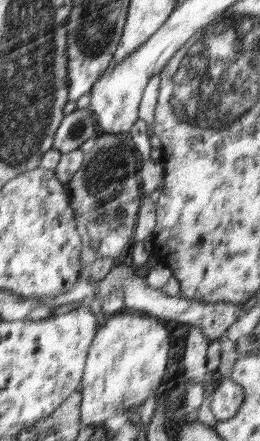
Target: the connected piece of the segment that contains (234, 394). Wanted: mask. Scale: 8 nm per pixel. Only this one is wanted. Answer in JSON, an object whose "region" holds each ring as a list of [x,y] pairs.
{"region":[[[221,379],[211,402],[216,421],[225,421],[236,416],[241,410],[244,395],[243,388],[232,379]]]}

